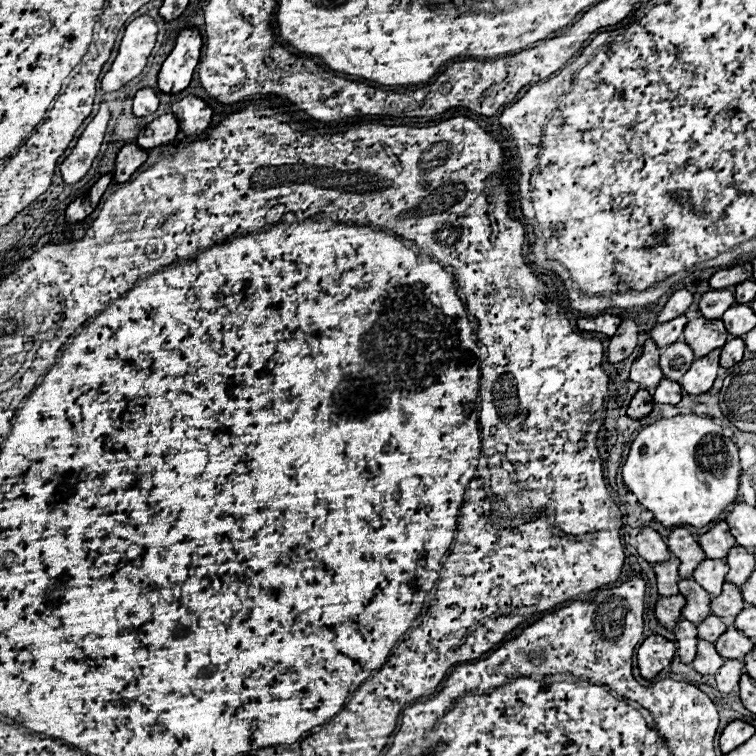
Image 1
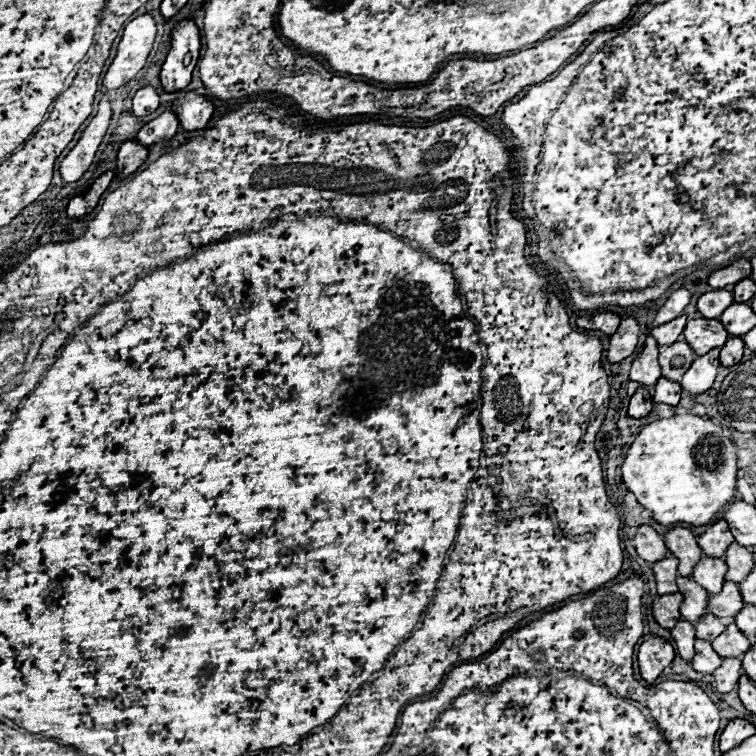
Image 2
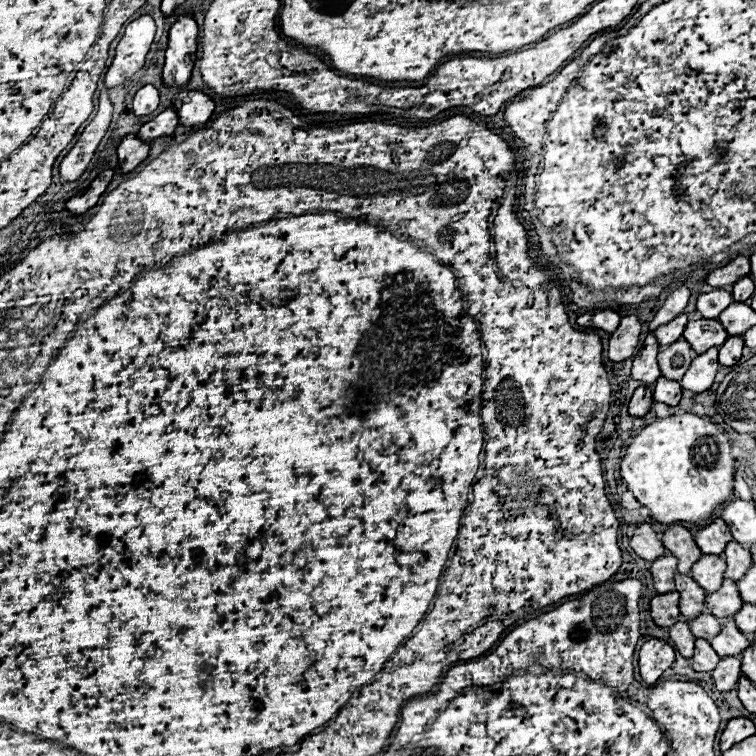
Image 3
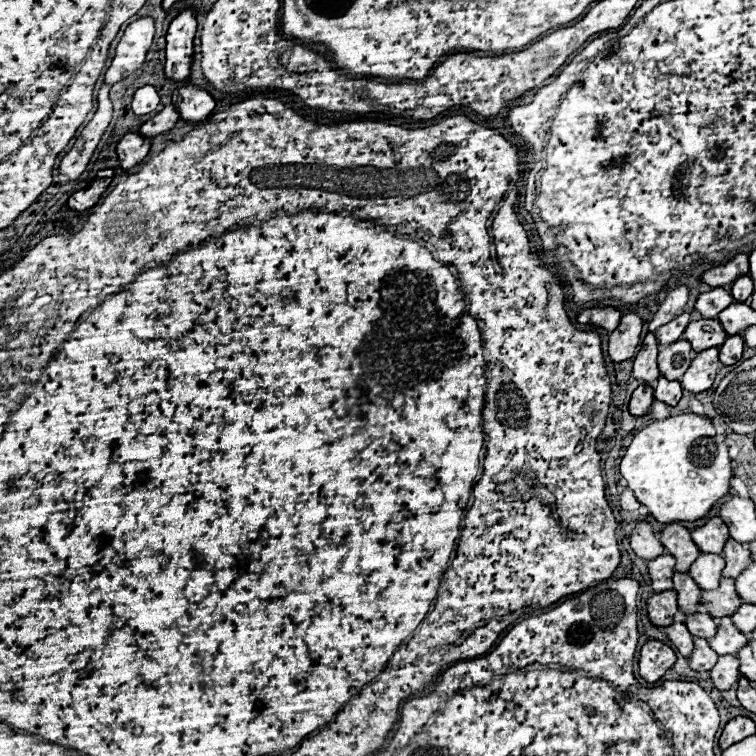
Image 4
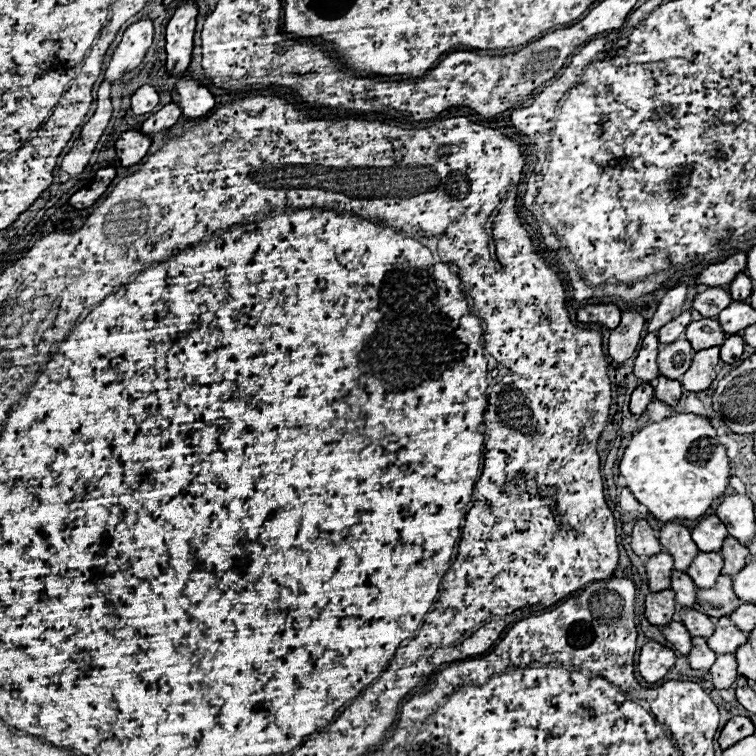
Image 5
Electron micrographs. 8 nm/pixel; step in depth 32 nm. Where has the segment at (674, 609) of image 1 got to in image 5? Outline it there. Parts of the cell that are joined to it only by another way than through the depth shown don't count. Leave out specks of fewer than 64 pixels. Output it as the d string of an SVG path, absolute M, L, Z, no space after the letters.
M672 590L652 592L644 600L644 616L654 626L664 626L672 622L674 616L674 594Z

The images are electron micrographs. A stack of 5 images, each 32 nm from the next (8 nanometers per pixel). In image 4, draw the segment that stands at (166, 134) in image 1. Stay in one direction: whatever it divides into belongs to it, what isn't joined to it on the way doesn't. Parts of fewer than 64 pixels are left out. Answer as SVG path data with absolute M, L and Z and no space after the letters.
M168 104L164 106L164 110L160 110L154 118L150 118L148 122L142 124L140 128L140 134L146 136L146 138L152 138L156 134L162 134L162 132L168 132L174 128L174 124L180 120L180 112L174 104Z

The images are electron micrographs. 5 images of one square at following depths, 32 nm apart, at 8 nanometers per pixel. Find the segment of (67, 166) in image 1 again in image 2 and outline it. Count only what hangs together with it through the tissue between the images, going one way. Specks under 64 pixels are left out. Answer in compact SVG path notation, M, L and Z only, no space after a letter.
M104 94L98 104L98 112L96 112L94 120L86 126L86 130L82 132L76 146L68 152L68 156L60 164L60 174L62 174L64 182L76 182L88 170L88 166L106 134L110 118L112 118L112 108Z

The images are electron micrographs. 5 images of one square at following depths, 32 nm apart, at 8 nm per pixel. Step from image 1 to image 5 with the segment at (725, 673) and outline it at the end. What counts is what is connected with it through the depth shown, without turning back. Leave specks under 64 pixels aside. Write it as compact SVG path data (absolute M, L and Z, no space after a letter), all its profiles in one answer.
M718 654L714 666L708 670L712 676L712 682L716 688L730 688L736 678L738 678L738 670L736 670L736 658L734 654Z

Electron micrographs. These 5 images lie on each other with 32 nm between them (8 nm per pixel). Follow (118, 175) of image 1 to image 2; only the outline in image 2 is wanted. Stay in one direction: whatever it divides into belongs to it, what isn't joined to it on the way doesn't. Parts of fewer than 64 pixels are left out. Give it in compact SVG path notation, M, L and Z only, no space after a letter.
M126 140L118 150L118 178L132 174L148 158L148 148L138 140Z

